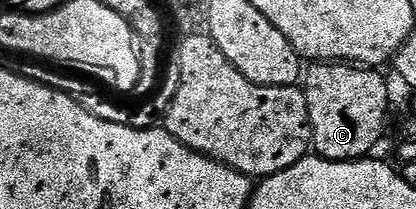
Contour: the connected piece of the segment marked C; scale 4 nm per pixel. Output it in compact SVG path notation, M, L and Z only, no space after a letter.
M319 61L310 64L303 73L303 88L307 99L307 111L309 112L309 126L313 132L311 149L318 157L325 157L328 161L360 161L368 158L369 153L381 141L381 136L385 133L385 124L389 121L389 85L385 82L384 72L373 67L362 67L356 63L334 63L332 61Z

